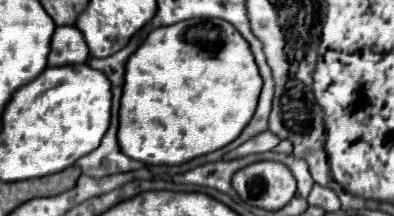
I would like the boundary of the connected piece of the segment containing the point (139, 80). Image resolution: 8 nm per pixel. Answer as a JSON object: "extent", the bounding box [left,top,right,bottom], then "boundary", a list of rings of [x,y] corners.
{"extent":[120,20,262,166],"boundary":[[[184,20],[156,28],[128,58],[120,102],[120,146],[146,166],[180,166],[230,144],[252,120],[262,92],[262,76],[250,44],[226,20]]]}

